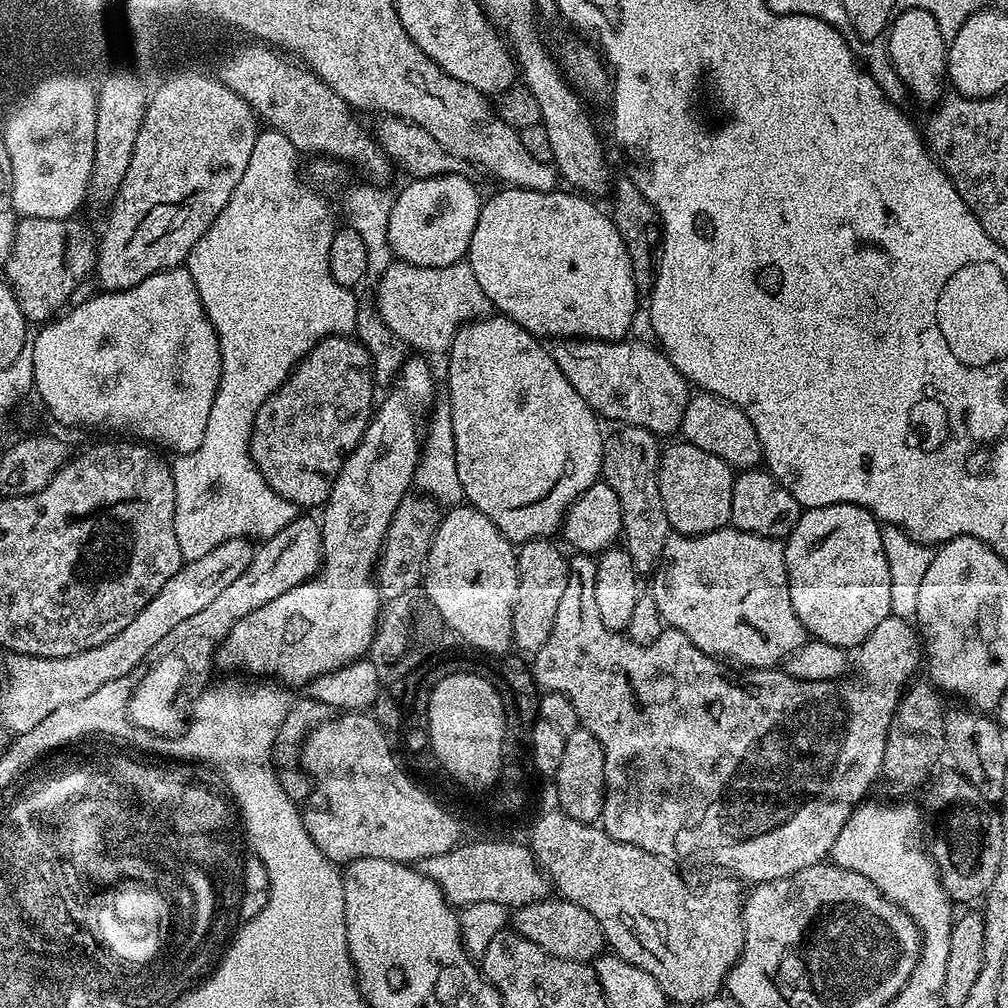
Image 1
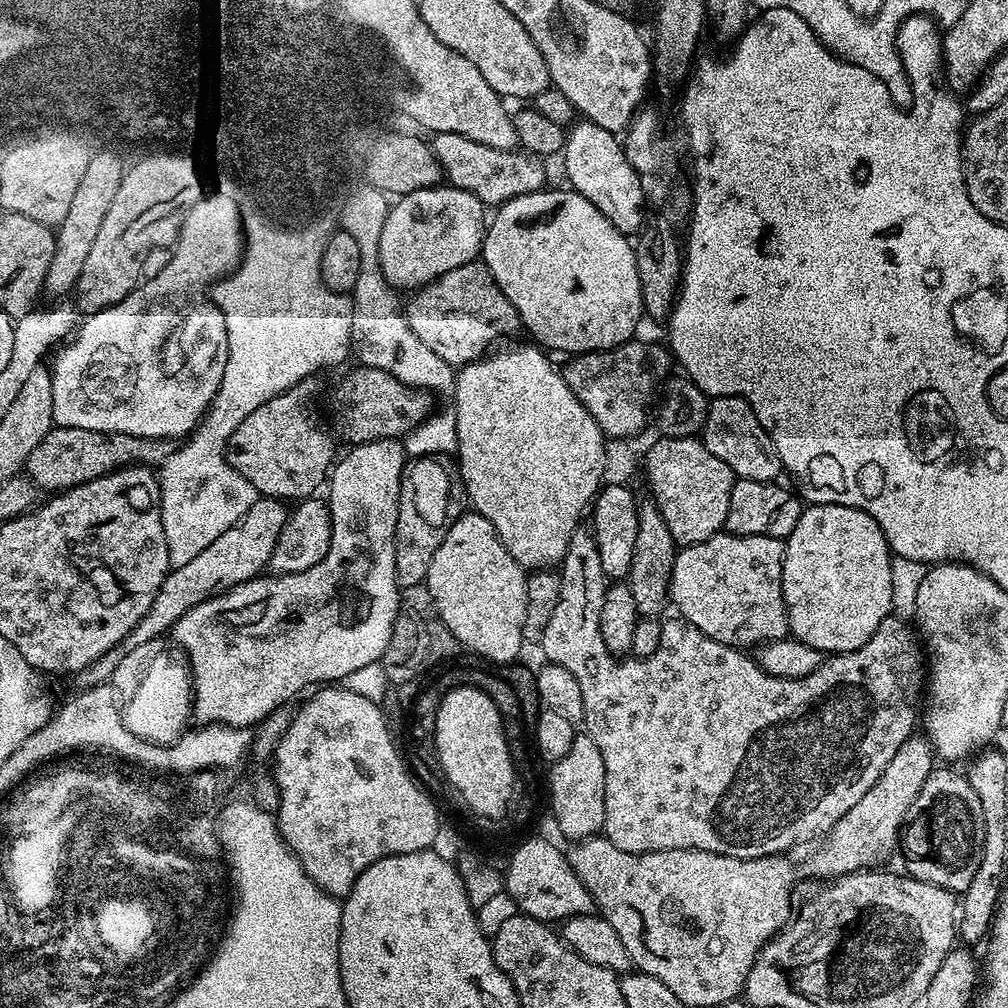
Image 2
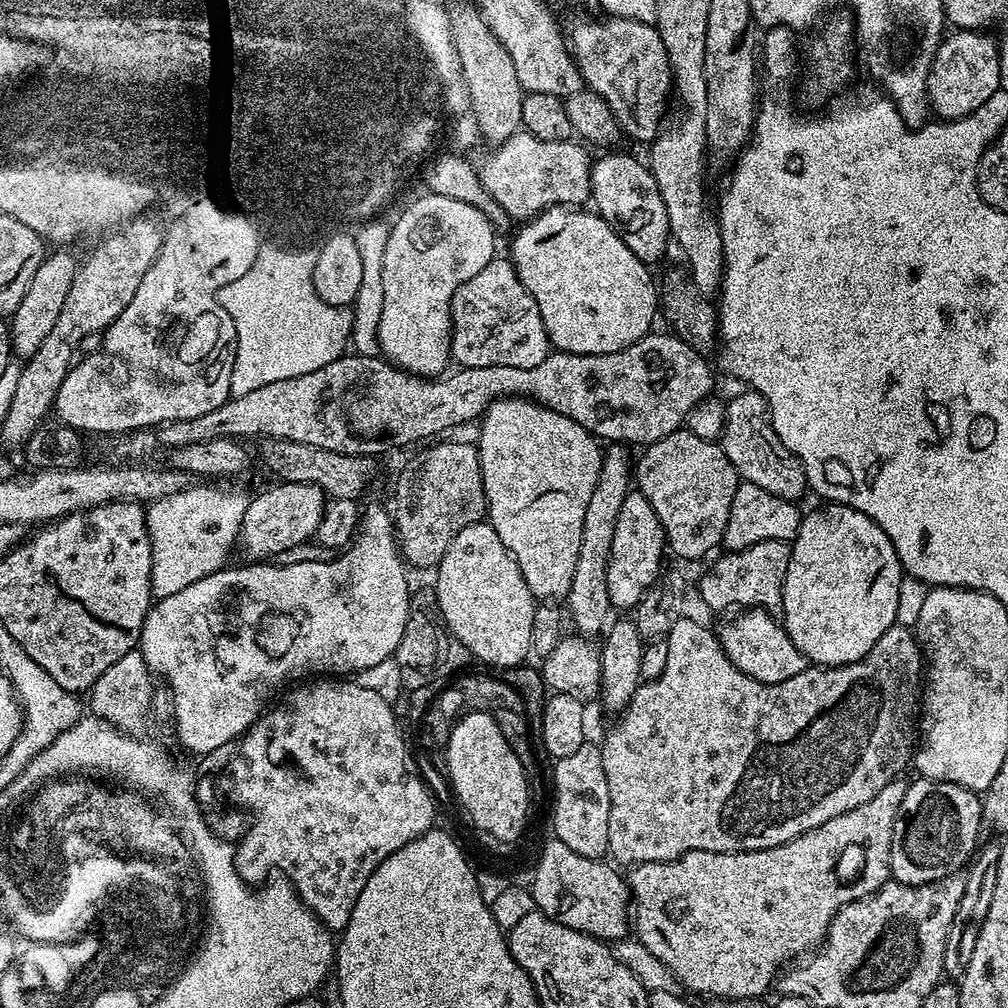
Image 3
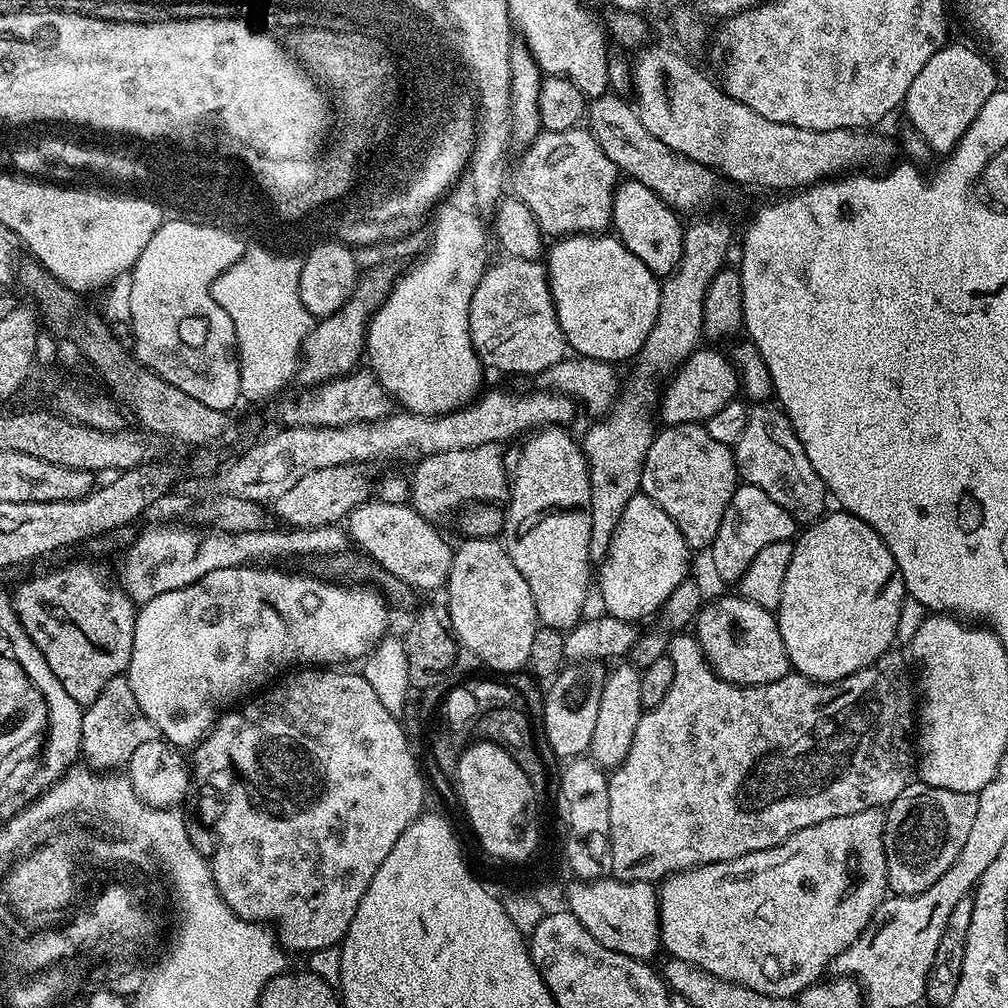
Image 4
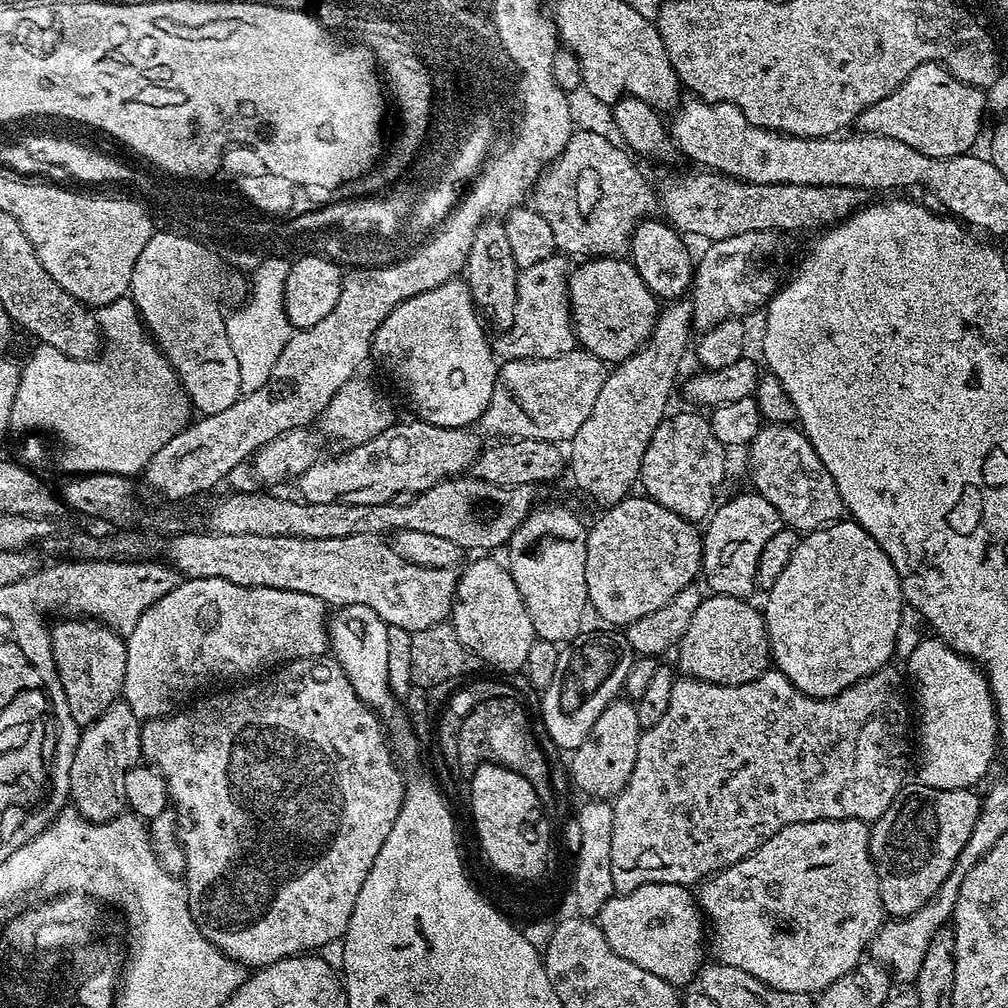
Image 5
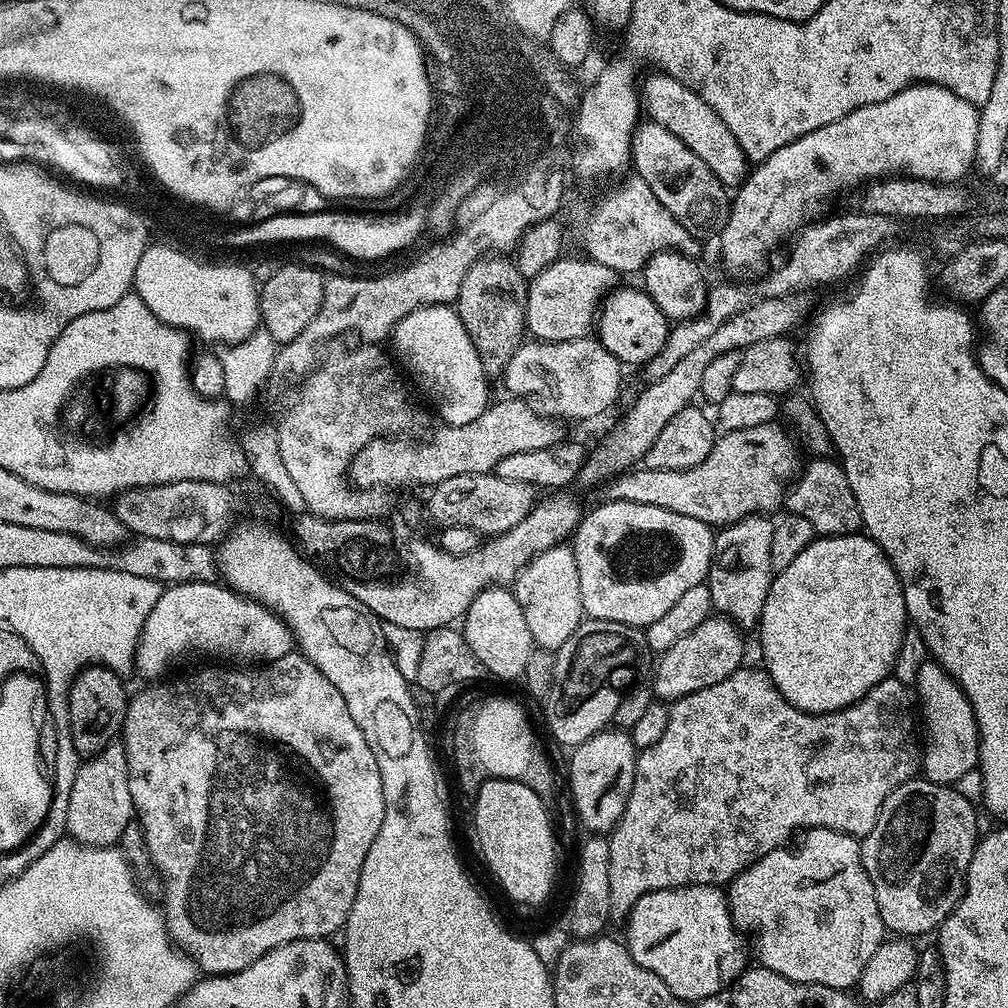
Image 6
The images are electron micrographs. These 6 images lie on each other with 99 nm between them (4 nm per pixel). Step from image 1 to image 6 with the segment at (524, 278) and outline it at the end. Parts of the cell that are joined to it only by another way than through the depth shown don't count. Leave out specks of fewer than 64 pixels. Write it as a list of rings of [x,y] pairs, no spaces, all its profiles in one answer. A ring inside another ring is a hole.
[[[620,286],[609,292],[598,312],[599,342],[624,366],[643,366],[655,361],[662,346],[666,346],[670,331],[670,321],[664,317],[662,310],[658,310],[658,306],[649,298],[647,292],[636,288]]]

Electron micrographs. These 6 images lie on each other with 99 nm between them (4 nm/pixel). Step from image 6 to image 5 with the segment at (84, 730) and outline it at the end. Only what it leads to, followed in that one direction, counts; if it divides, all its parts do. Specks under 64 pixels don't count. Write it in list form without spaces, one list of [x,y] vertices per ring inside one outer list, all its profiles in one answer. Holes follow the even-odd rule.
[[[64,618],[61,624],[50,628],[52,653],[62,682],[68,716],[81,726],[102,718],[111,704],[121,699],[126,678],[125,637],[112,628],[106,628],[95,618]]]

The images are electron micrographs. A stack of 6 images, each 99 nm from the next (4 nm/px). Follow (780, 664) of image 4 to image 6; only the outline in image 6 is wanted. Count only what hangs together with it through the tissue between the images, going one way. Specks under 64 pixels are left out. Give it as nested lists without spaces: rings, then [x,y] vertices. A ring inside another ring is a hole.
[[[713,614],[702,626],[698,626],[680,639],[670,650],[659,653],[656,673],[650,679],[650,687],[655,699],[660,702],[675,702],[686,698],[686,694],[694,694],[698,690],[706,690],[706,686],[714,686],[730,674],[734,674],[745,663],[745,633],[737,628],[731,620],[722,615]]]

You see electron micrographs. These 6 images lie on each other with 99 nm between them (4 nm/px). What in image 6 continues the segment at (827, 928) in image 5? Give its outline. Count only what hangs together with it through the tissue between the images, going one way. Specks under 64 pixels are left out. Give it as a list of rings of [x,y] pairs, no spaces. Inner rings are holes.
[[[810,828],[799,833],[798,839],[791,846],[770,850],[770,854],[766,854],[761,860],[754,862],[749,868],[737,874],[727,885],[726,895],[732,921],[736,923],[736,927],[740,929],[741,933],[750,937],[750,940],[750,935],[752,935],[752,940],[756,943],[754,956],[755,959],[756,956],[760,959],[757,960],[759,967],[774,970],[774,974],[782,974],[782,978],[790,978],[790,982],[830,986],[841,990],[855,989],[860,983],[862,970],[866,970],[866,962],[870,962],[871,956],[874,955],[874,950],[878,950],[878,946],[883,944],[886,939],[886,929],[882,922],[882,914],[878,914],[878,898],[874,898],[874,886],[866,874],[864,863],[860,857],[860,840],[850,834],[842,834],[838,830]]]

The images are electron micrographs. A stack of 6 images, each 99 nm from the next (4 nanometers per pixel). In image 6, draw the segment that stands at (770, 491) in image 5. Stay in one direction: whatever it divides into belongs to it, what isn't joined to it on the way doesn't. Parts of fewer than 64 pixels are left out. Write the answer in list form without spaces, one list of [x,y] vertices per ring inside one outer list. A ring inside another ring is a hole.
[[[812,458],[809,461],[786,493],[787,511],[793,516],[806,518],[820,536],[857,535],[862,528],[860,511],[854,490],[850,490],[850,482],[846,482],[844,467],[832,458]]]

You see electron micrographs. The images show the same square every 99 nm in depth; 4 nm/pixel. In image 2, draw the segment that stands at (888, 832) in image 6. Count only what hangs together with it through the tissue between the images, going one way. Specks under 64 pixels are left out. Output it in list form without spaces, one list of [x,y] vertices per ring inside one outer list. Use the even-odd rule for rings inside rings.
[[[933,767],[906,814],[898,844],[902,852],[904,848],[907,875],[962,894],[973,881],[978,862],[982,862],[984,819],[982,802],[978,802],[978,794],[974,794],[967,775],[959,776],[948,768],[951,767]]]

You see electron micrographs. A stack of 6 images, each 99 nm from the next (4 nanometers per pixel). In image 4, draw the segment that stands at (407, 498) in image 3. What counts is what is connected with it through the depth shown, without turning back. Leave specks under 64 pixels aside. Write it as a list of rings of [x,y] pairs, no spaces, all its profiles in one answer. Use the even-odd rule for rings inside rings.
[[[500,444],[486,446],[470,446],[466,450],[446,450],[435,452],[417,459],[416,469],[410,473],[412,509],[431,522],[439,522],[447,512],[455,513],[470,504],[491,504],[500,502],[507,497],[510,487],[510,468],[504,465],[504,452]]]

